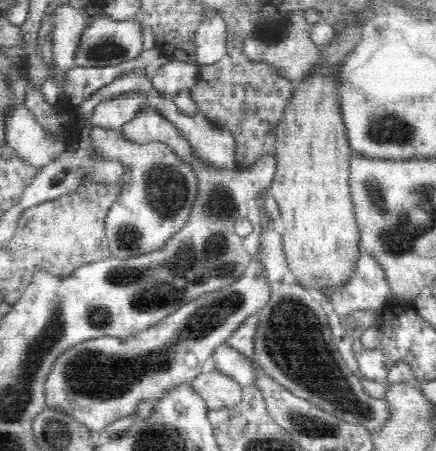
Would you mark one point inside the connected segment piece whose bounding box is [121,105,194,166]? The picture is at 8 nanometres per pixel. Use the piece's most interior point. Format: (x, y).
(148, 125)

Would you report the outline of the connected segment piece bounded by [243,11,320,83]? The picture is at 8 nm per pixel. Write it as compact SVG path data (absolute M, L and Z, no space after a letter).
M302 11L290 14L288 18L288 35L279 41L267 44L264 36L250 36L243 42L243 53L250 60L268 61L274 69L293 83L300 82L304 78L308 78L312 74L312 70L316 70L316 66L320 66L320 47L317 47L312 39L310 39L311 26L306 23Z

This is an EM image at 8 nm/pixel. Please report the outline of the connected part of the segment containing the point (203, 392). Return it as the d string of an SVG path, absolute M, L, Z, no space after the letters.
M218 370L198 374L191 384L210 411L237 405L243 398L242 388Z

